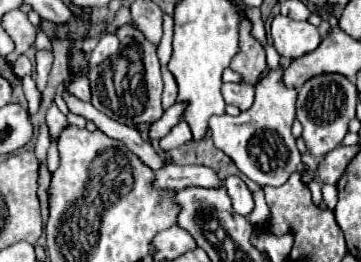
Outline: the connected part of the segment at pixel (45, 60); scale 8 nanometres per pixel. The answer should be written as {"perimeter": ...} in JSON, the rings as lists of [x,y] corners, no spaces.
{"perimeter":[[[37,50],[35,60],[37,60],[37,66],[35,66],[37,78],[35,78],[35,82],[37,82],[37,88],[43,90],[45,82],[47,82],[47,74],[49,74],[51,64],[53,64],[53,52],[49,52],[49,50]]]}

